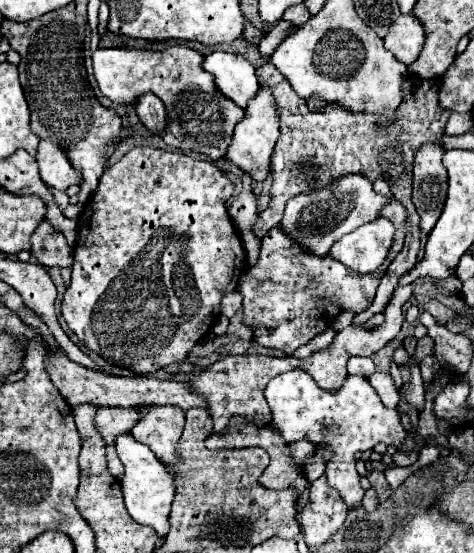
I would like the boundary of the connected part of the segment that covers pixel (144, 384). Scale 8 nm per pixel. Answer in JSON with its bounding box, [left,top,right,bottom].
[46,354,204,412]

